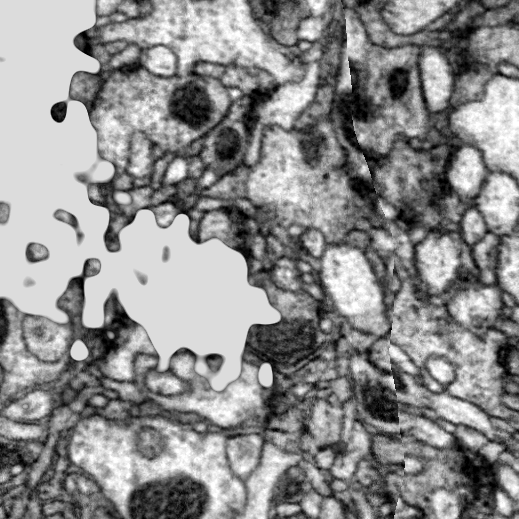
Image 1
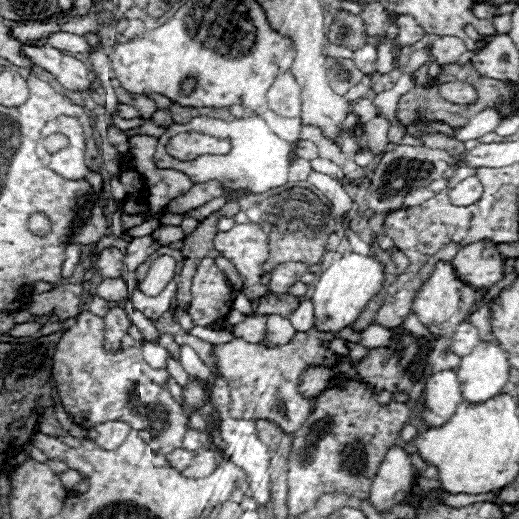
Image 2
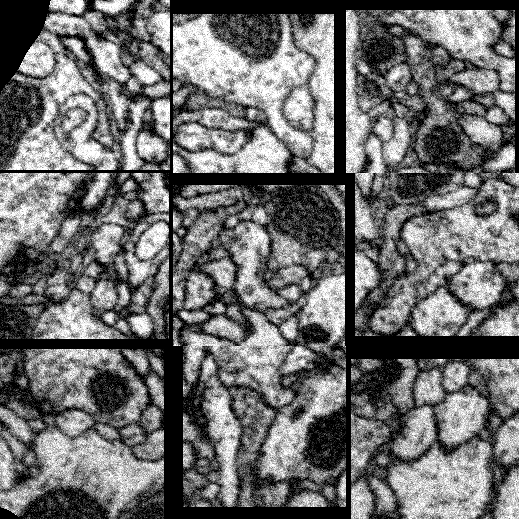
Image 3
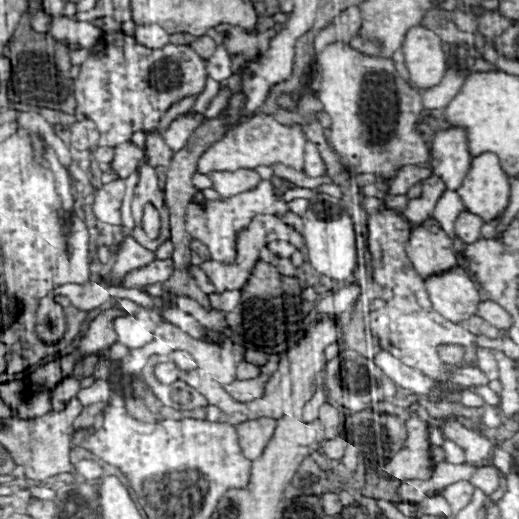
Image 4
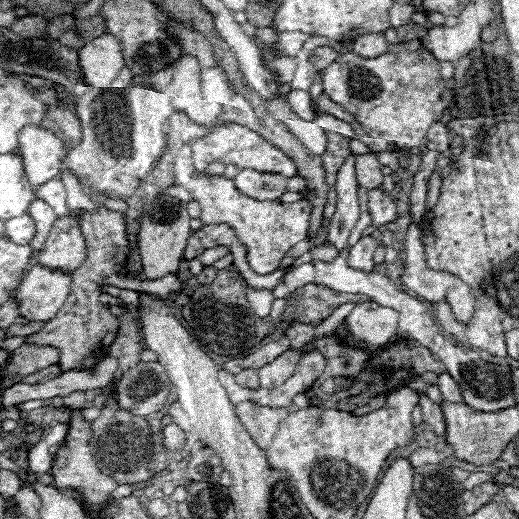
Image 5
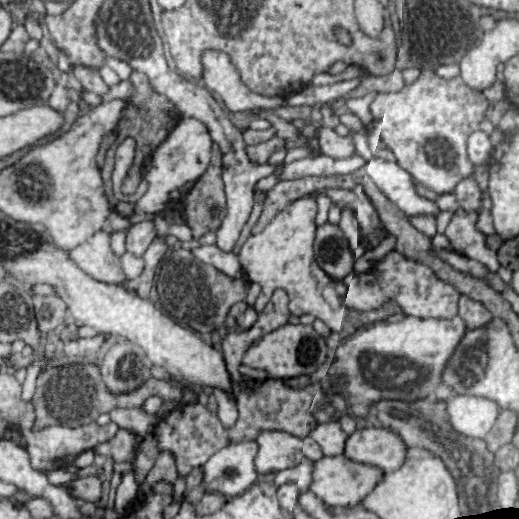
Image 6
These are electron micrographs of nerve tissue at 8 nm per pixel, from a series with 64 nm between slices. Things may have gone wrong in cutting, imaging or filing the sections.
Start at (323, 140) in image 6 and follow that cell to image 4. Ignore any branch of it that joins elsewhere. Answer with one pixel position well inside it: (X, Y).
(128, 158)

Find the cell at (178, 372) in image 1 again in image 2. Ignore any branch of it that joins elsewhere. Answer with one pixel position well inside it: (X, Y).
(259, 159)

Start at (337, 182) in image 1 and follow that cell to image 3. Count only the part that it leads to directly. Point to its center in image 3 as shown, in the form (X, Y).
(250, 357)

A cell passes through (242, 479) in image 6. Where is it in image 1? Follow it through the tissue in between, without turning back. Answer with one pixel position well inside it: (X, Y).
(476, 309)

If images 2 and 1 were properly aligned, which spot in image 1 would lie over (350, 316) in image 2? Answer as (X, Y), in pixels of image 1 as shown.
(359, 253)

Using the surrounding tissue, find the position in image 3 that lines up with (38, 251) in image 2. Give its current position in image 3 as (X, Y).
(37, 218)

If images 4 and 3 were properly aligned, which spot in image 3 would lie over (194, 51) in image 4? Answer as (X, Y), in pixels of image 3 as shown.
(120, 425)

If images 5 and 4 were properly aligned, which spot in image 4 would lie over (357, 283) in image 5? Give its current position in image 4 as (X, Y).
(134, 277)

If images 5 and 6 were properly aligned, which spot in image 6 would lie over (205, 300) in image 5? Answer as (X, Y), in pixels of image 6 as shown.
(215, 311)

